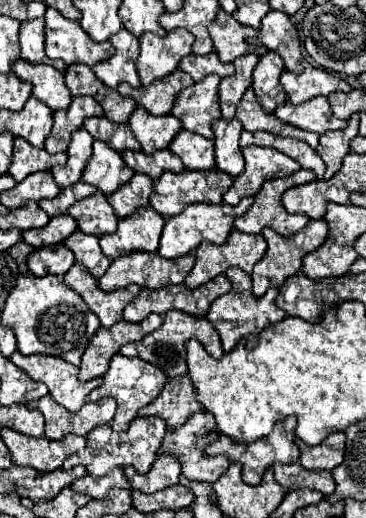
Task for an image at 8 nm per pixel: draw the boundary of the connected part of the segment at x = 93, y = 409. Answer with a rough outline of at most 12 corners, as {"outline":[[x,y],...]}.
{"outline":[[47,396],[31,402],[45,416],[45,438],[87,436],[109,424],[113,398],[85,402],[69,412]]}

